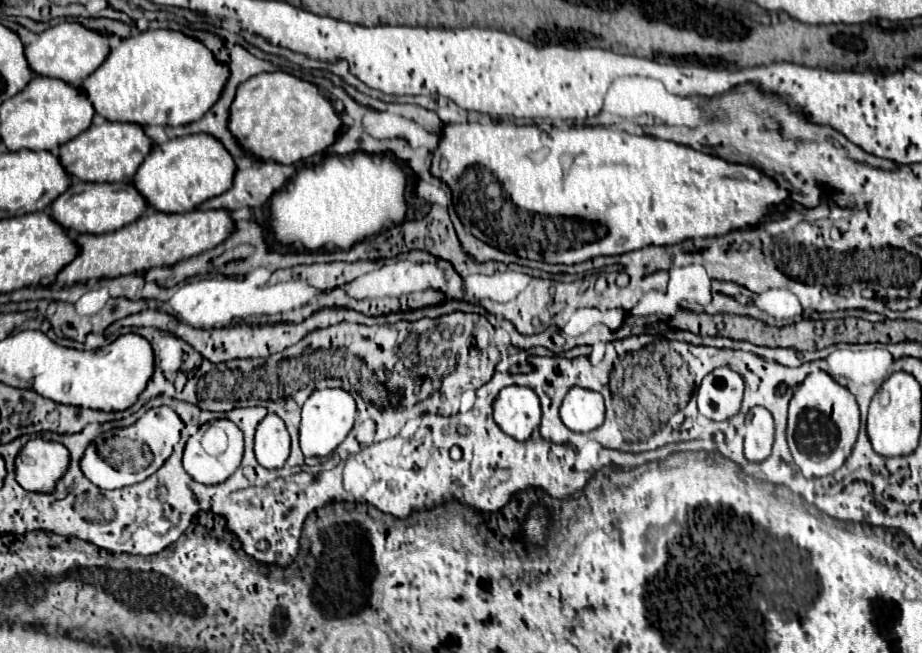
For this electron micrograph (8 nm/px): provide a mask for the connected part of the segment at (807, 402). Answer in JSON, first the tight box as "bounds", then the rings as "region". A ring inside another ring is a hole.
{"bounds":[788,371,860,477],"region":[[[814,371],[794,391],[788,411],[788,447],[804,477],[826,477],[838,471],[856,443],[860,409],[854,395],[828,373]]]}

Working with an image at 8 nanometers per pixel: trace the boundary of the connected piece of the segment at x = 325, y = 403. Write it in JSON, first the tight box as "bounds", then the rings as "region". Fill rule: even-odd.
{"bounds":[300,389,356,457],"region":[[[320,389],[314,391],[302,407],[300,425],[300,447],[306,457],[326,457],[330,455],[350,433],[356,417],[356,401],[344,389]]]}

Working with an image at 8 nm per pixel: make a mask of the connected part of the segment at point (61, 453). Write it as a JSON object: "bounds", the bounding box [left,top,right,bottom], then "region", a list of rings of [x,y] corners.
{"bounds":[16,439,70,493],"region":[[[32,439],[16,457],[16,481],[32,493],[54,493],[56,483],[70,467],[70,453],[64,445]]]}

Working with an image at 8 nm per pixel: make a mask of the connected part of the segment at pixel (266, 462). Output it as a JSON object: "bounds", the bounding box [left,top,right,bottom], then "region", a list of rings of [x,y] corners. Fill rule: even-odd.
{"bounds":[254,413,290,469],"region":[[[268,413],[264,421],[258,425],[254,439],[256,459],[264,469],[280,469],[284,467],[290,455],[290,435],[284,429],[284,421],[276,417],[276,413]]]}

